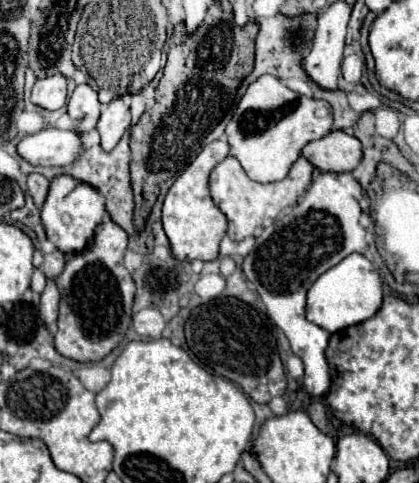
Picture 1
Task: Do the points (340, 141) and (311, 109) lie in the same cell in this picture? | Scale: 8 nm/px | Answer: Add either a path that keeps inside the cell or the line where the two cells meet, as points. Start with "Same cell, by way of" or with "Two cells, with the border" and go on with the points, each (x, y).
Two cells, with the border (302, 156), (303, 147), (305, 147), (307, 143), (326, 137), (332, 130)

